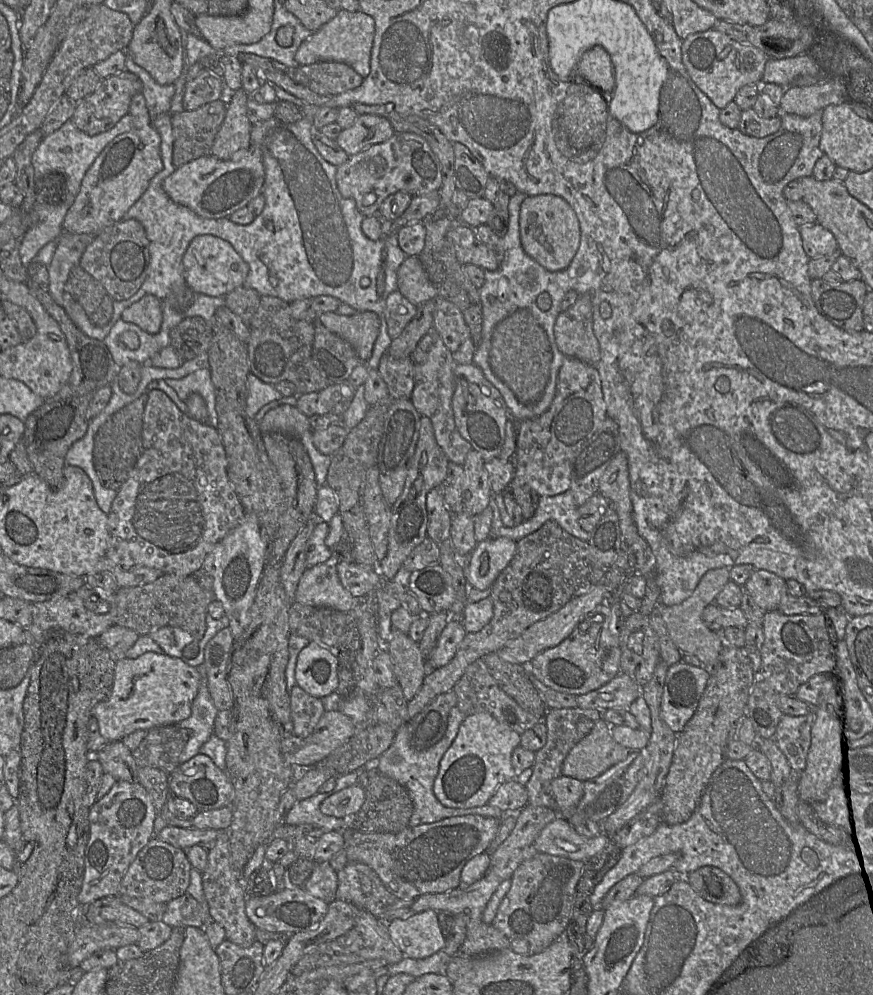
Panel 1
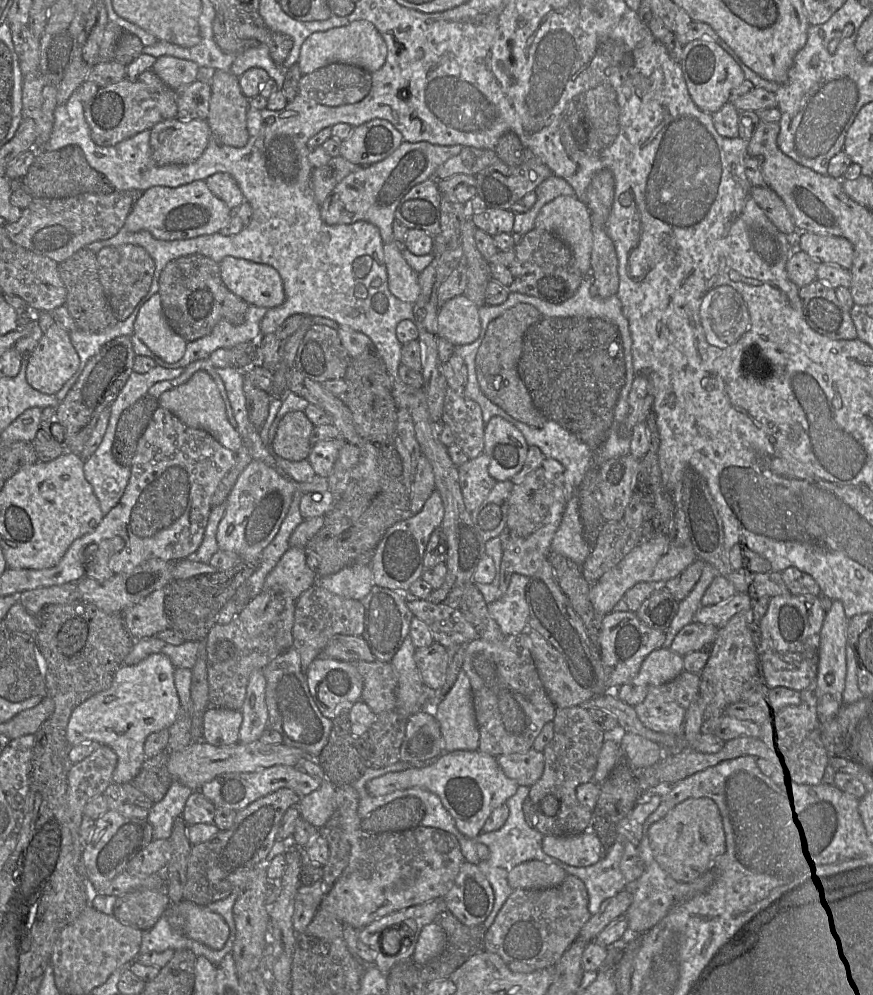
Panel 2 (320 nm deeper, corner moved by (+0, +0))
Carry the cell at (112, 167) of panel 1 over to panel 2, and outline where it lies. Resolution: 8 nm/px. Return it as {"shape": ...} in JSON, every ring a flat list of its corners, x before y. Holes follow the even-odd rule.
{"shape":[[175,117,157,123,150,130,151,155,160,166,189,164,202,155,210,139,211,130,206,119,180,120]]}

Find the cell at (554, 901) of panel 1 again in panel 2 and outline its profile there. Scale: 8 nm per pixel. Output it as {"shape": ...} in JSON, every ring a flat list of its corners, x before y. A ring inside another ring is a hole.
{"shape":[[567,874,564,881,546,889,514,889,486,932,485,950,498,954,504,962,525,963,534,969,553,968,568,947,578,938,582,927,591,918,588,892,578,877]]}

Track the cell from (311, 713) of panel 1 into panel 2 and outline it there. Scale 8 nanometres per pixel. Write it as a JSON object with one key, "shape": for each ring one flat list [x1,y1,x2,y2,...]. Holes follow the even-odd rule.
{"shape":[[313,585,296,600,293,625,293,647,300,654,301,669,306,674,311,662,336,635,362,636,364,630,364,607,360,600,349,599]]}

